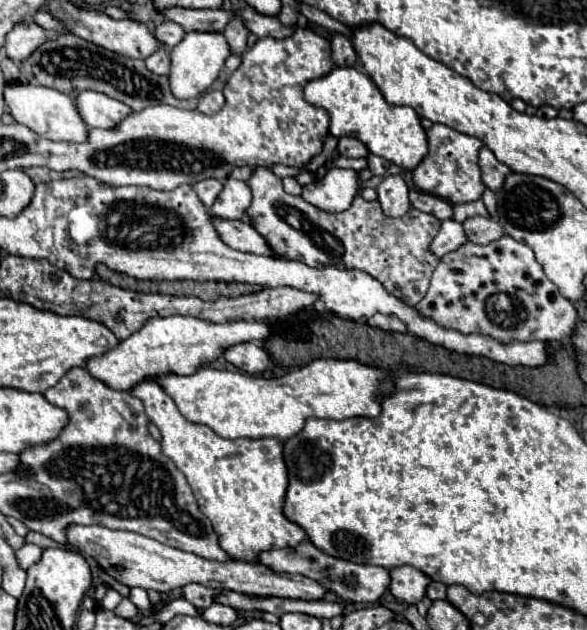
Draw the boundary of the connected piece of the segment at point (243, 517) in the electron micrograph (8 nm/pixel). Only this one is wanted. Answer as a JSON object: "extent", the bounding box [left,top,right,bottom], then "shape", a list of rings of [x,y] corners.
{"extent":[130,378,306,564],"shape":[[[154,378],[138,384],[130,392],[144,402],[148,418],[160,428],[162,452],[166,456],[170,456],[170,460],[186,476],[202,514],[212,522],[212,528],[218,534],[218,544],[226,554],[234,556],[236,560],[258,564],[258,556],[262,552],[274,550],[274,548],[296,548],[306,538],[304,530],[300,526],[296,526],[294,522],[290,522],[282,514],[284,494],[288,488],[288,474],[286,474],[286,466],[284,466],[284,458],[282,458],[282,444],[278,440],[270,440],[270,438],[224,440],[218,434],[214,434],[208,426],[190,424],[180,414],[180,410],[170,400],[170,396],[164,394],[164,390],[156,384]]]}

